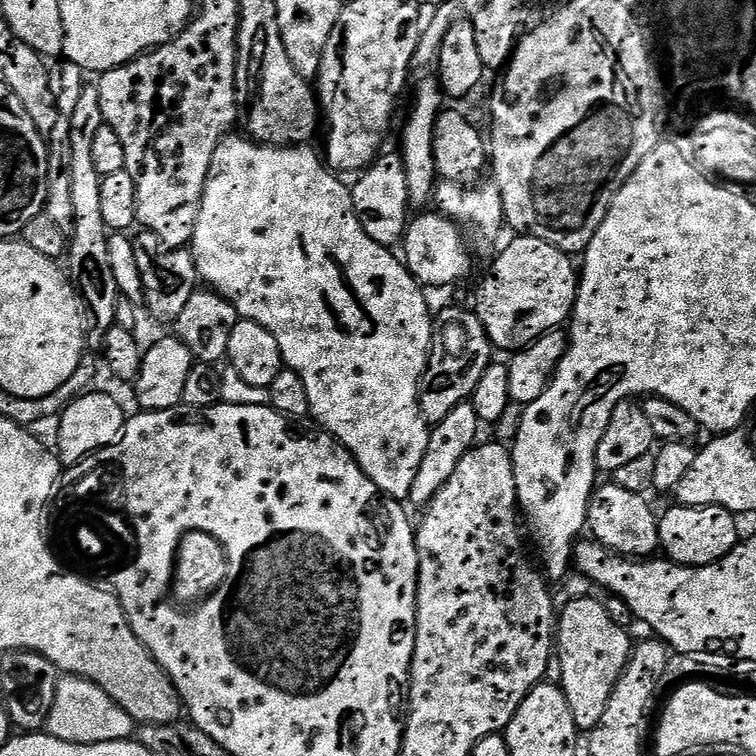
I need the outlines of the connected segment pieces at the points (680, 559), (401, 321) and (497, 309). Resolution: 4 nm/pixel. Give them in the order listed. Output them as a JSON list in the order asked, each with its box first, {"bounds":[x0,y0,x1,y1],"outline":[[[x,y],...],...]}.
[{"bounds":[659,504,742,568],"outline":[[[685,504],[672,506],[668,513],[659,517],[660,548],[663,555],[674,564],[685,564],[688,568],[701,568],[707,564],[718,564],[730,550],[735,548],[742,533],[736,525],[737,513],[722,506],[691,508]]]},{"bounds":[190,134,434,502],"outline":[[[229,134],[214,152],[214,162],[210,162],[210,174],[206,190],[202,194],[202,206],[198,210],[198,222],[192,235],[190,251],[196,263],[196,274],[204,280],[211,291],[226,298],[236,308],[241,320],[253,320],[258,326],[266,326],[278,342],[285,365],[293,368],[306,385],[306,395],[310,397],[310,416],[323,431],[332,436],[348,453],[356,459],[356,464],[374,482],[385,496],[401,502],[407,501],[410,486],[414,486],[414,477],[418,466],[422,466],[422,454],[426,454],[430,425],[420,413],[420,380],[428,368],[428,354],[432,350],[434,331],[434,312],[428,309],[425,289],[419,280],[408,272],[408,266],[392,248],[383,248],[358,222],[354,210],[351,187],[343,184],[335,171],[326,167],[321,153],[312,146],[277,146],[259,143],[247,135]]]},{"bounds":[474,235,578,350],"outline":[[[517,235],[500,252],[500,257],[492,264],[492,269],[484,276],[480,284],[480,293],[476,296],[474,311],[488,335],[488,341],[493,349],[512,348],[519,350],[528,344],[533,344],[542,334],[561,327],[560,323],[567,321],[576,304],[578,287],[578,268],[572,265],[573,257],[562,251],[558,246],[550,246],[542,238]]]}]

